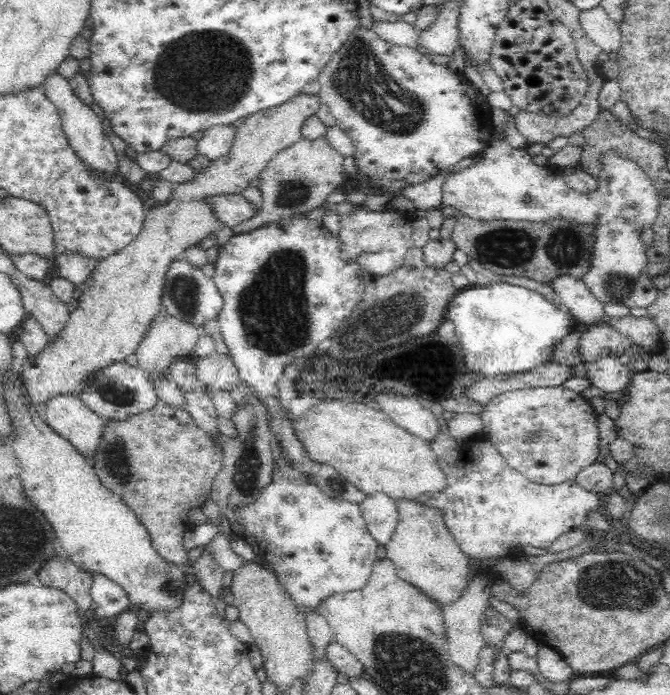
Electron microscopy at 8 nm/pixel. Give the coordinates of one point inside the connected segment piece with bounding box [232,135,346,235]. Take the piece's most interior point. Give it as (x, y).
(299, 178)

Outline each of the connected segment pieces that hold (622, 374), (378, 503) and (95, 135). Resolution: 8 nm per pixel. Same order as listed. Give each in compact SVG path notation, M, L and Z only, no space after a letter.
M602 354L596 362L585 366L591 386L604 391L609 397L615 397L630 385L632 373L620 362L619 356Z
M376 492L372 496L367 496L358 506L372 537L378 544L385 545L397 525L398 514L394 500L384 492Z
M56 71L49 72L45 76L41 88L48 99L52 101L56 110L59 110L63 131L67 135L68 142L71 143L72 150L75 150L75 153L88 167L102 171L102 174L111 175L111 178L113 178L116 170L119 169L119 159L110 139L107 137L106 122L100 121L94 110L72 92L69 80Z

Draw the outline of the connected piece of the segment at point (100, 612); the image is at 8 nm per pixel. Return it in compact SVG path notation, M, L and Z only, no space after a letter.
M93 574L91 597L93 600L91 621L93 622L105 622L109 618L115 619L120 613L130 609L129 598L121 586L104 574Z

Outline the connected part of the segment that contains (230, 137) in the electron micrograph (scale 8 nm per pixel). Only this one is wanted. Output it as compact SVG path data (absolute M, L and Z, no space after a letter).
M217 124L208 127L203 137L197 140L197 152L203 158L214 162L222 156L228 156L234 142L236 128L232 124Z

